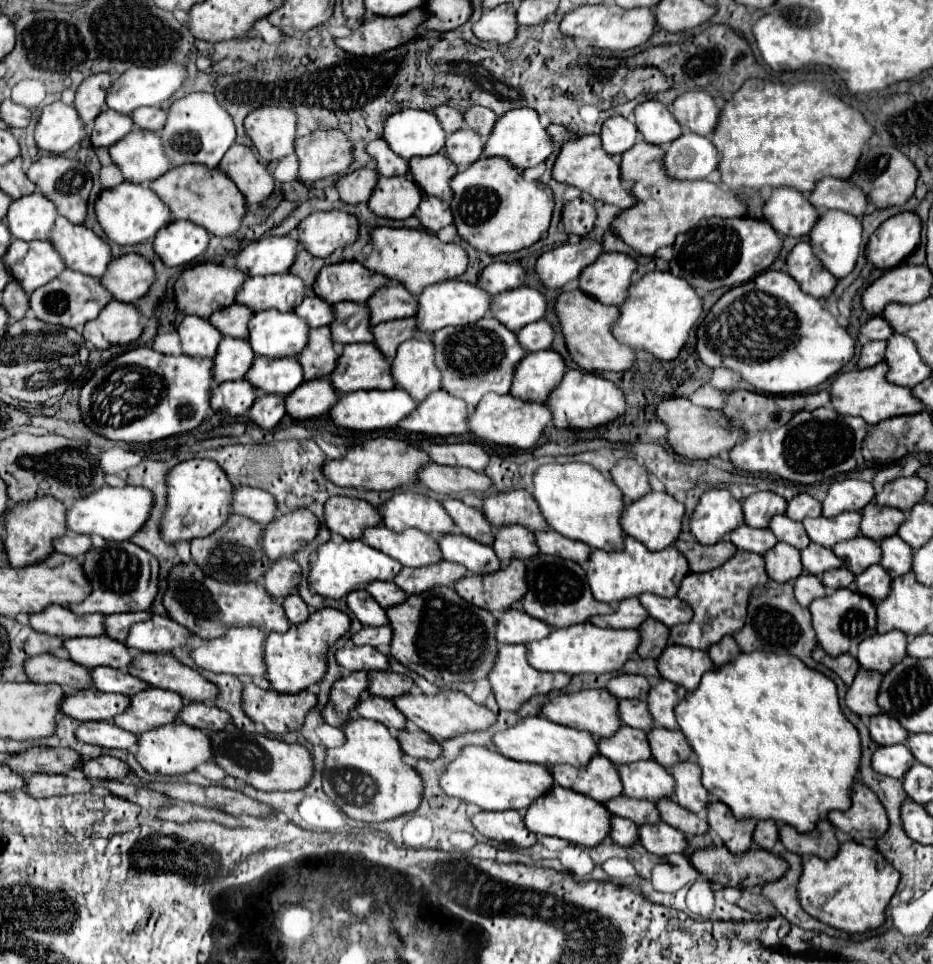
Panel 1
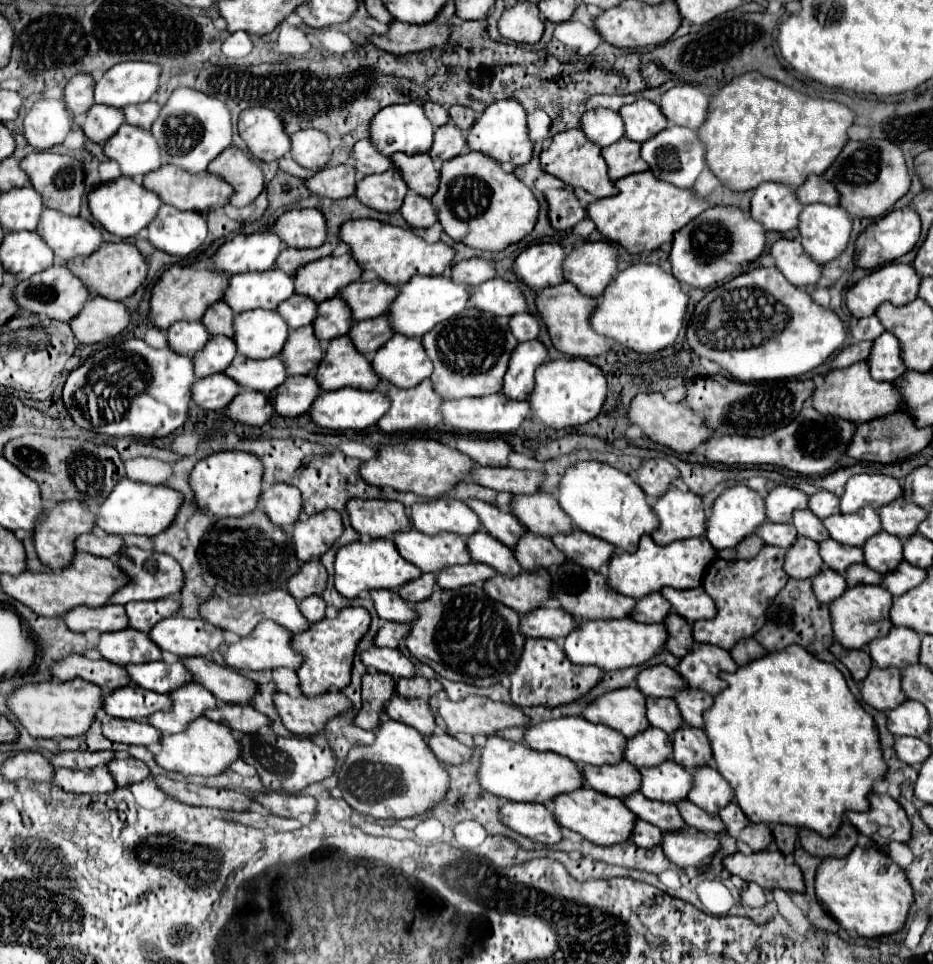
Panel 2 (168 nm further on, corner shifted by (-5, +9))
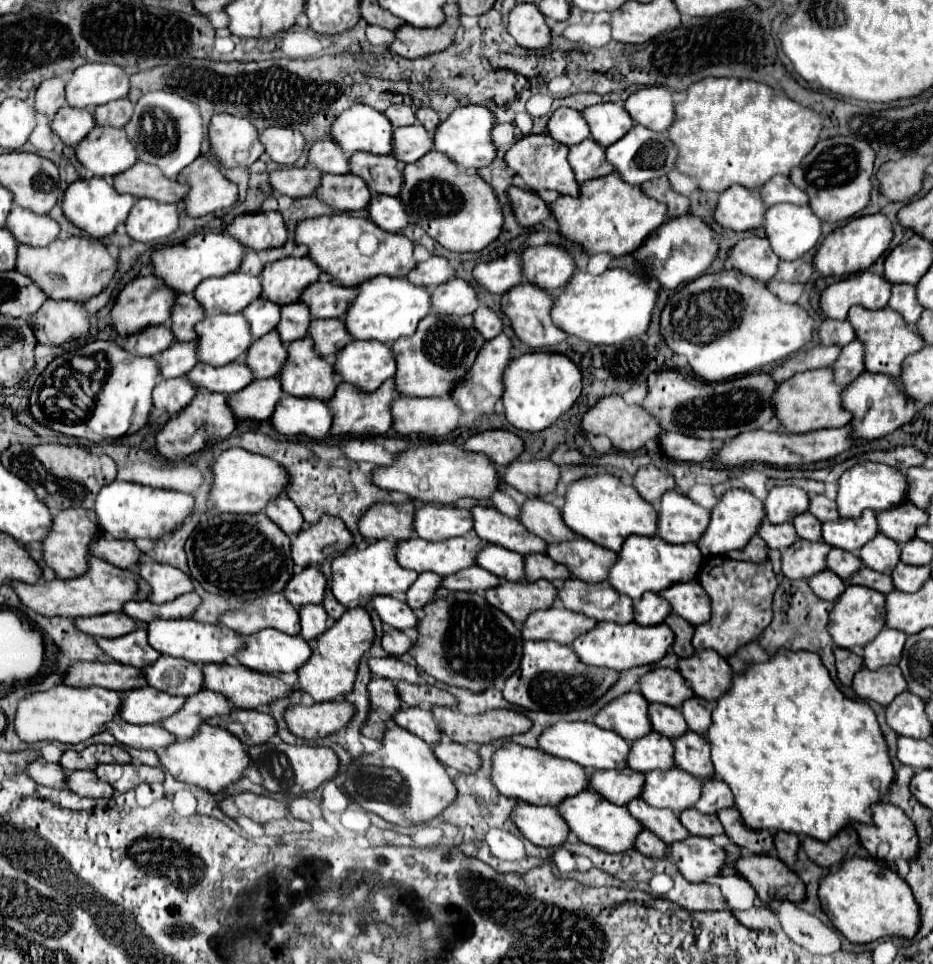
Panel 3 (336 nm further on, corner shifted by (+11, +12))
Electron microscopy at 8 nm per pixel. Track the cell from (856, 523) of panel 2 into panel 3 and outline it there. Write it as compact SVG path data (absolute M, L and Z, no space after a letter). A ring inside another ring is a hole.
M864 510L860 518L840 518L822 524L822 540L826 544L854 554L876 534L878 534L878 524L874 510Z

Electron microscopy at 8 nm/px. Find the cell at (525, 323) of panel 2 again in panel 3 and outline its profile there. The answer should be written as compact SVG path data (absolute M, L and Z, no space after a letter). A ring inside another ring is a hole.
M480 306L476 312L474 312L474 326L482 332L482 336L486 340L492 340L496 338L498 334L502 334L504 330L504 320L494 312L490 310L488 306Z

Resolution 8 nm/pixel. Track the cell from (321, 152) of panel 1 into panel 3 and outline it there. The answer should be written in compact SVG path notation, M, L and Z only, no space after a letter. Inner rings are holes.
M266 128L260 134L260 140L266 146L266 152L270 154L272 162L280 166L292 166L306 150L304 136L300 136L300 132L292 128Z

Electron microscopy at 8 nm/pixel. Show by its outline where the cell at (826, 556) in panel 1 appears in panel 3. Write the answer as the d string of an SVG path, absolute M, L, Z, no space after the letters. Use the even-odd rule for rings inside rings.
M832 548L826 556L826 566L836 572L840 578L850 578L850 574L856 572L856 568L862 568L862 560L852 554L852 552L844 552L840 548Z

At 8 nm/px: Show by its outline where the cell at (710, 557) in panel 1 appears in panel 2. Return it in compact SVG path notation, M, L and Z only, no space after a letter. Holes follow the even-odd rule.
M758 535L746 537L738 547L728 549L728 551L718 551L718 557L722 559L752 559L758 555L758 551L764 547L764 541Z

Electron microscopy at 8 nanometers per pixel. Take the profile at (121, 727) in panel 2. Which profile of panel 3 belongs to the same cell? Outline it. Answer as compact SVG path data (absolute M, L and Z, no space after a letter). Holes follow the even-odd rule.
M120 718L112 720L112 724L106 724L106 730L122 744L122 746L130 746L130 748L142 748L142 750L153 750L157 752L159 749L168 746L170 742L176 740L176 736L172 736L170 732L166 732L160 724L128 724Z

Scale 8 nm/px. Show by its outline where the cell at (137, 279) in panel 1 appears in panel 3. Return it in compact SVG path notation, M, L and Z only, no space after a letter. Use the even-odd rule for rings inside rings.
M72 236L68 240L54 240L44 248L18 244L16 270L30 276L54 300L86 302L92 296L98 296L112 282L118 270L118 260L110 256L108 248L102 242Z

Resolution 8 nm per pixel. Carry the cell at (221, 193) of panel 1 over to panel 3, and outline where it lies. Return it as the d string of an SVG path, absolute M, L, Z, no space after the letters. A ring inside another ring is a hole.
M136 162L126 172L114 176L114 188L120 194L132 194L136 198L152 198L164 204L178 204L178 200L186 198L188 184L180 184L178 180L166 178L160 168L154 164Z

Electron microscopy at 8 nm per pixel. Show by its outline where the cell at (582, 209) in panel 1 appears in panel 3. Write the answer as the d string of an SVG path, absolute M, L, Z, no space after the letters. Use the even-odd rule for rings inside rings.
M508 188L508 196L514 208L514 214L522 226L542 224L552 216L550 206L532 190L526 188Z

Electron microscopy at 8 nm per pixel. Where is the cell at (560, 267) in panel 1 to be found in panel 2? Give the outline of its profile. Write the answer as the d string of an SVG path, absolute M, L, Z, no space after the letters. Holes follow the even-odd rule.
M540 243L524 249L512 269L514 275L520 277L520 281L532 289L540 291L544 287L552 287L564 281L562 277L562 263L564 263L566 251L560 245L550 245L550 243Z

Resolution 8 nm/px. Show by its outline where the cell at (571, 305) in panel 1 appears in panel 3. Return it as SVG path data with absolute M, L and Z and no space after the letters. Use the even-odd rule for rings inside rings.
M528 282L514 286L502 296L502 312L510 318L516 336L532 348L552 348L568 338L568 334L564 330L558 330L550 318L552 304L554 304L554 298L546 290L538 288L536 284L528 284Z

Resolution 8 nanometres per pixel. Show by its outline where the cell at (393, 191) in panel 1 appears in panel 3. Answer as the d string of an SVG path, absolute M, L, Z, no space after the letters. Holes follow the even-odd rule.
M324 174L324 180L316 192L316 196L326 202L328 206L344 212L354 212L354 210L364 210L372 198L372 192L360 176L352 174Z

